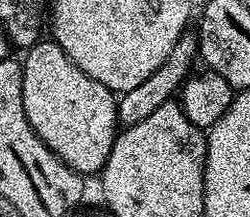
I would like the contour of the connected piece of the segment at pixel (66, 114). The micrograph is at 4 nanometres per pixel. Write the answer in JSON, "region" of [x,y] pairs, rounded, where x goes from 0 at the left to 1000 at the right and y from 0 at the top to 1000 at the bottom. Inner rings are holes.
{"region":[[[156,189],[100,240],[104,272],[88,295],[88,424],[96,429],[96,521],[112,521],[112,558],[128,594],[284,779],[332,816],[388,811],[448,705],[456,627],[480,599],[472,558],[472,465],[460,424],[436,419],[400,373],[368,373],[352,336],[336,336],[212,189]]]}

